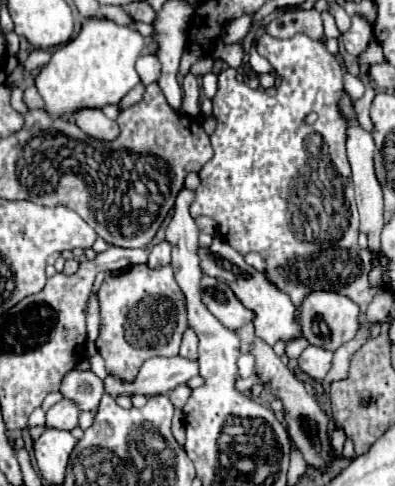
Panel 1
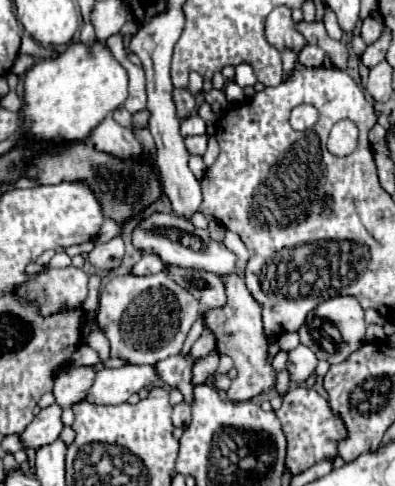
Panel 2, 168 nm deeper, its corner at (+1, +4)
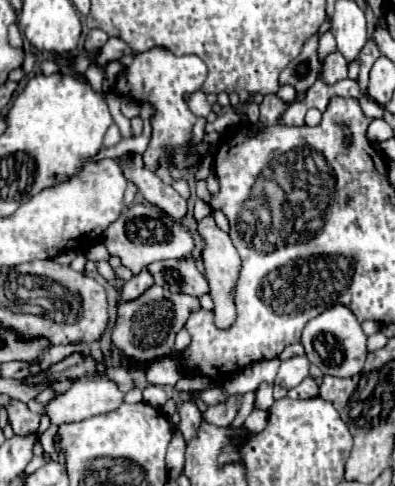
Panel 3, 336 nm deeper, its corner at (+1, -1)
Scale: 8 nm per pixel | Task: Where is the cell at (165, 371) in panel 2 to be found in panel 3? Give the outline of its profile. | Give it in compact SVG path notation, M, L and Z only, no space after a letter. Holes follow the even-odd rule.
M188 398L188 400L184 400L184 402L180 404L178 414L180 414L180 432L184 434L184 440L188 442L188 440L196 434L196 430L198 430L198 426L200 426L202 412L198 410L196 400L194 400L194 398Z

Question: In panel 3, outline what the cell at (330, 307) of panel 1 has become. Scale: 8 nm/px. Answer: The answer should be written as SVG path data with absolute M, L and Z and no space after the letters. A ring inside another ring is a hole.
M338 304L328 308L326 312L318 314L314 320L310 320L302 332L302 346L306 350L306 356L312 364L316 364L324 374L350 378L362 370L362 364L366 360L366 334L362 332L362 326L354 312L350 308Z

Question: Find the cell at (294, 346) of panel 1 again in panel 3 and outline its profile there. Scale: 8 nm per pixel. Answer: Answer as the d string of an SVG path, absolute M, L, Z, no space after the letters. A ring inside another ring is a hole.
M248 392L243 395L241 408L230 426L233 428L239 428L242 426L249 414L255 409L255 400L255 392Z

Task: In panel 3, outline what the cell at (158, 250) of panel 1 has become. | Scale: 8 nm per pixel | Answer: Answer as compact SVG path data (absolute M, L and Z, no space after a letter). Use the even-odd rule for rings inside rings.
M142 270L140 274L132 276L132 278L124 284L124 288L122 288L122 300L134 300L134 298L138 298L138 296L140 296L144 290L148 290L152 284L154 284L154 278L150 276L150 272L148 272L148 270Z

